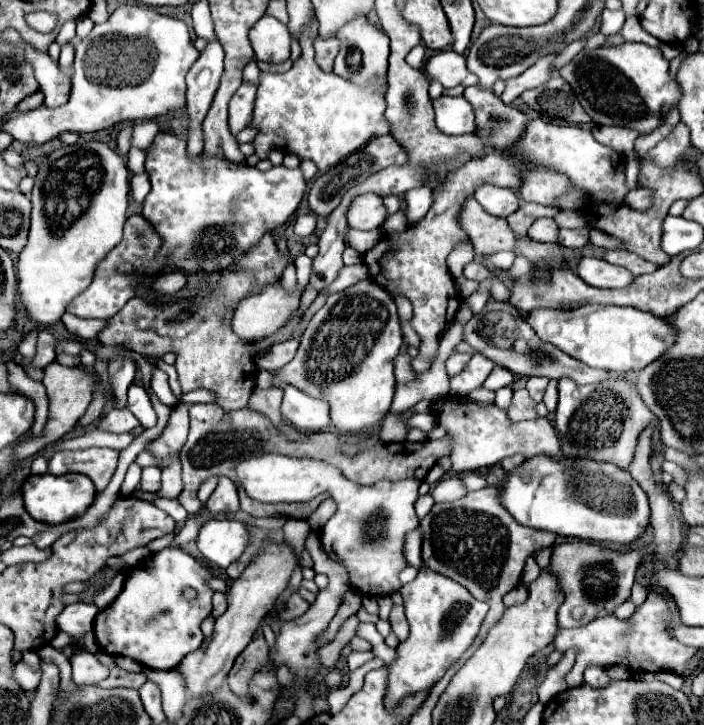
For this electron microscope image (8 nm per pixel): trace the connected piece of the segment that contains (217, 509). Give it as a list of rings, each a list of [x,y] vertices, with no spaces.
[[[220,478],[218,488],[210,496],[210,500],[206,502],[206,510],[212,512],[214,516],[216,514],[234,514],[240,510],[238,492],[236,492],[236,486],[230,478]]]

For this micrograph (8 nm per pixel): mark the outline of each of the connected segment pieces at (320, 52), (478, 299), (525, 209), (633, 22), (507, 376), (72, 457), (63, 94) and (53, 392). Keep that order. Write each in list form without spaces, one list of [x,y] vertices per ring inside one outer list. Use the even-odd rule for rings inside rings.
[[[316,38],[314,40],[314,48],[316,48],[316,62],[324,72],[332,72],[332,64],[334,58],[340,50],[340,40],[338,38],[330,38],[330,40],[322,40]]]
[[[478,292],[478,294],[468,296],[464,302],[466,302],[466,306],[472,310],[472,314],[478,314],[478,312],[486,306],[488,298],[490,298],[490,294],[486,294],[486,292]]]
[[[522,203],[518,210],[509,215],[506,220],[517,237],[524,237],[531,224],[541,217],[555,217],[559,209],[551,206],[543,206],[536,203]]]
[[[636,16],[626,18],[626,22],[624,22],[622,30],[620,30],[620,36],[624,36],[624,38],[630,40],[630,42],[644,42],[644,44],[648,44],[648,46],[658,46],[658,44],[660,44],[658,38],[650,36],[650,34],[640,26],[640,22],[638,22]]]
[[[496,366],[496,368],[492,370],[492,374],[486,378],[484,388],[488,388],[488,390],[500,390],[500,388],[508,386],[512,380],[514,380],[514,378],[512,378],[512,372]]]
[[[86,448],[86,450],[58,450],[48,464],[50,474],[80,472],[88,476],[96,490],[102,492],[118,464],[118,450],[112,448]]]
[[[6,30],[2,36],[10,44],[16,44],[26,50],[26,60],[32,64],[32,68],[36,72],[36,80],[40,84],[40,92],[44,94],[44,106],[58,108],[64,102],[68,102],[68,94],[70,94],[70,86],[72,86],[70,76],[62,74],[58,70],[58,64],[54,60],[50,60],[48,54],[40,54],[34,48],[30,48],[28,44],[24,44],[18,32]]]
[[[52,362],[48,368],[46,368],[46,374],[44,374],[44,380],[42,384],[46,386],[46,392],[48,392],[48,398],[50,398],[50,414],[48,414],[48,422],[46,422],[46,428],[44,428],[44,436],[42,438],[36,438],[32,436],[32,440],[26,440],[18,450],[16,450],[16,456],[22,460],[22,458],[28,458],[32,454],[38,454],[46,444],[52,444],[56,442],[58,438],[62,438],[66,432],[70,432],[74,428],[74,424],[78,422],[78,418],[84,414],[86,406],[90,404],[90,392],[92,392],[92,384],[90,380],[84,376],[84,372],[80,368],[68,368],[68,366],[60,366],[58,362]]]

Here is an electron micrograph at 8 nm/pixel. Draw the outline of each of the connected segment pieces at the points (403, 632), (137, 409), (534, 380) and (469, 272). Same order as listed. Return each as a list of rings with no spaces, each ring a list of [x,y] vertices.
[[[392,606],[392,612],[390,612],[390,624],[392,624],[392,632],[398,636],[398,640],[406,640],[408,638],[408,622],[406,622],[406,614],[404,614],[404,608],[402,606]]]
[[[130,386],[128,388],[128,410],[140,420],[140,424],[144,428],[152,428],[156,426],[156,412],[152,408],[150,396],[146,394],[146,390],[142,386]]]
[[[532,376],[528,378],[528,384],[526,384],[526,390],[530,392],[530,398],[534,402],[540,402],[542,396],[544,396],[544,390],[548,386],[548,378],[540,378],[540,376]]]
[[[472,261],[464,267],[463,275],[468,279],[481,282],[489,276],[489,270],[485,266]]]

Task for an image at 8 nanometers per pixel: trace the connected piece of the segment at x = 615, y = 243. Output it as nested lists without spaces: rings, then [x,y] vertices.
[[[592,228],[589,235],[590,242],[597,247],[619,249],[621,246],[621,242],[617,238],[607,235],[596,228]]]

